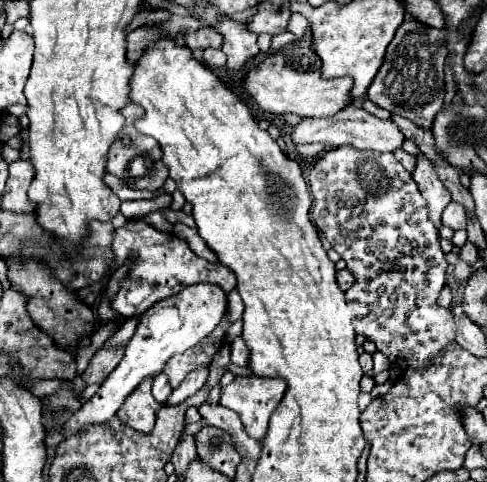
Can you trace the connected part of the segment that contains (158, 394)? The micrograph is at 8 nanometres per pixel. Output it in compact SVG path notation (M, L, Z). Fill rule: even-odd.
M163 372L153 378L153 396L155 396L155 400L159 400L163 404L167 400L167 396L171 394L171 390L173 388L169 384L169 378Z

